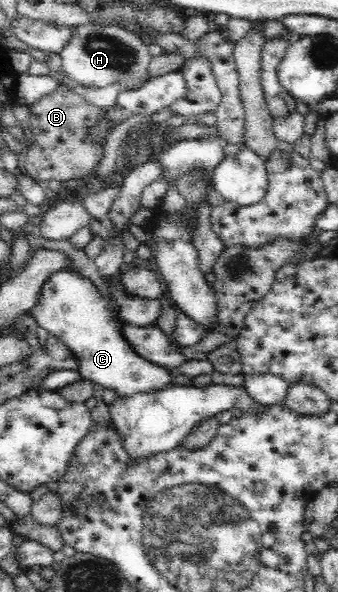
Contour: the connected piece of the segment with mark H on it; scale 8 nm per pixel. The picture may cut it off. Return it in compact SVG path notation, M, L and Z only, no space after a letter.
M91 23L70 27L70 39L58 53L62 58L61 70L76 82L103 88L118 79L123 88L135 90L147 82L146 66L151 60L147 47L137 36L115 24Z

